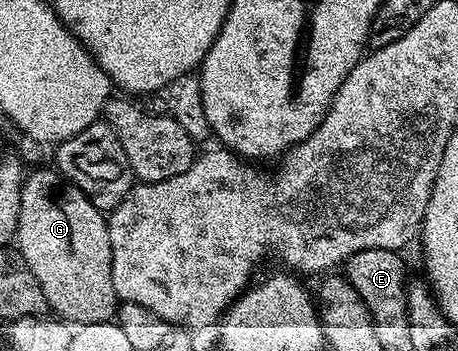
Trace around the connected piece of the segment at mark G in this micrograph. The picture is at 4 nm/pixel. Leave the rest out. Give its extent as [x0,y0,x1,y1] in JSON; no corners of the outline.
[16,169,120,326]

